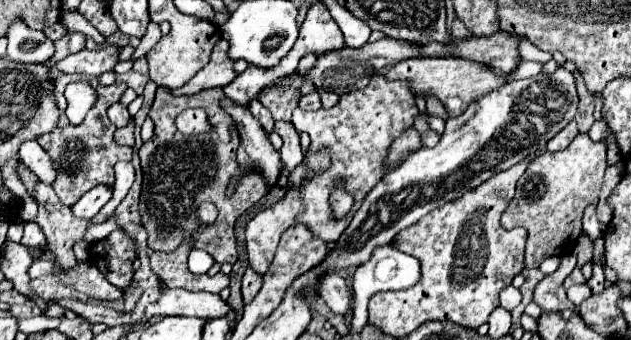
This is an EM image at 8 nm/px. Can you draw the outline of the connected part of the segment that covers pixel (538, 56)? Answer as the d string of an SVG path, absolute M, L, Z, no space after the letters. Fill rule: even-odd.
M526 37L520 38L518 49L522 60L525 61L537 61L541 63L546 63L553 58L551 53L544 52L538 49Z

